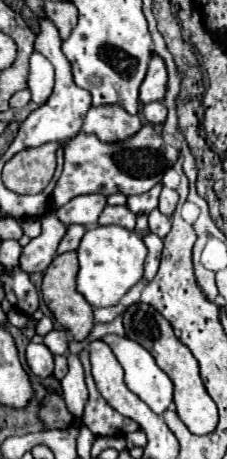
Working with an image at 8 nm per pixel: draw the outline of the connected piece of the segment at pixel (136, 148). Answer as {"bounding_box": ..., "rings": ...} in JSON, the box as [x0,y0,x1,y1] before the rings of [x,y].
{"bounding_box":[54,124,178,208],"rings":[[[150,124],[120,142],[102,142],[94,134],[78,132],[78,138],[64,142],[64,170],[54,188],[54,208],[62,208],[80,194],[144,194],[162,182],[162,176],[178,160],[178,150],[168,144]]]}

